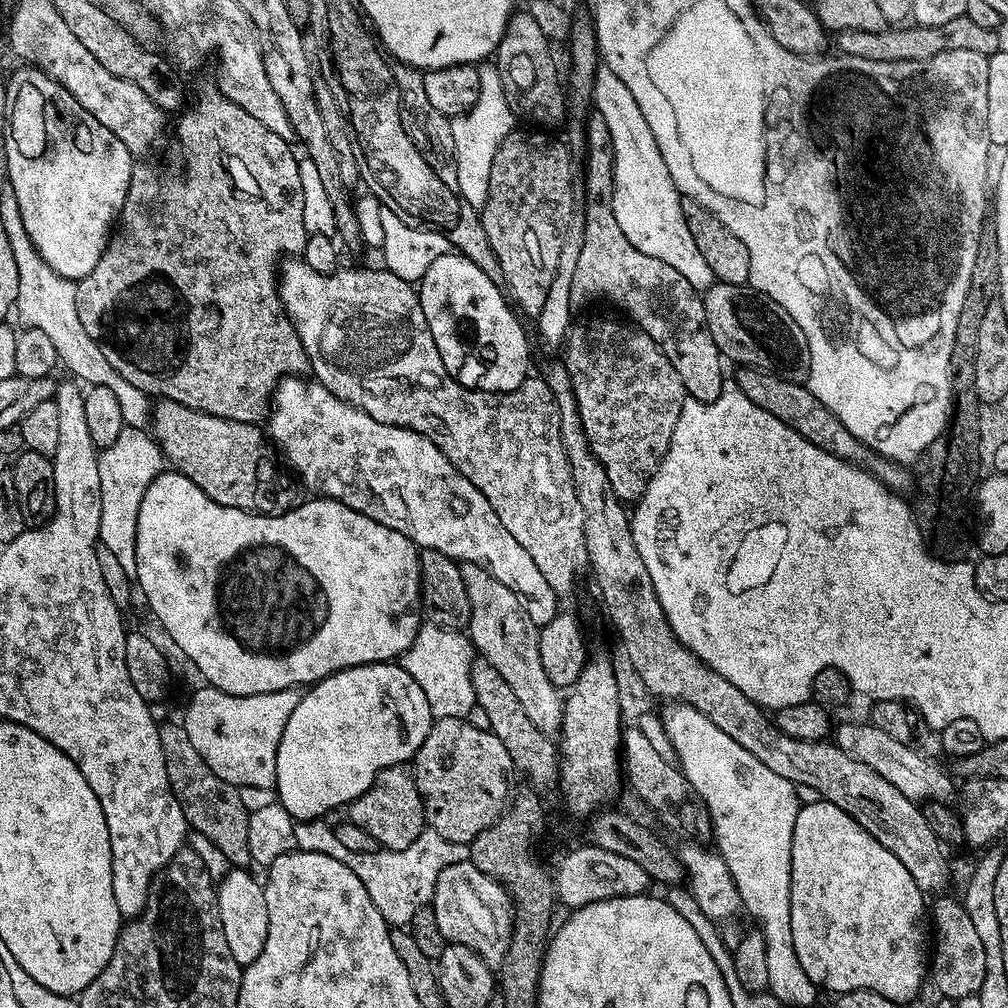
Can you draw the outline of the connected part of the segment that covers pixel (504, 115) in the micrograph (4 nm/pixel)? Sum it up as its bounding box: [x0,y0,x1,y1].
[451,62,517,210]

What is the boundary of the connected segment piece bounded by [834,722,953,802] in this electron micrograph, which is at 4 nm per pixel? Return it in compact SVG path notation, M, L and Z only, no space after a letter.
M864 722L864 724L837 723L834 728L834 743L846 754L850 754L850 758L870 766L870 770L886 778L886 782L890 782L894 790L902 790L906 798L917 802L951 801L953 780L951 775L948 777L934 761L927 760L920 752L915 752L915 747L898 742L898 738L890 738L890 734L878 730L878 726L870 722Z

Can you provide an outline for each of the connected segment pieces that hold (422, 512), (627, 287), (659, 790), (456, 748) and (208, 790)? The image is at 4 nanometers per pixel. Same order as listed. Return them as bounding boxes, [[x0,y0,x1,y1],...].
[[266,376,562,626],[570,118,726,404],[620,726,712,842],[414,717,512,845],[159,722,252,869]]

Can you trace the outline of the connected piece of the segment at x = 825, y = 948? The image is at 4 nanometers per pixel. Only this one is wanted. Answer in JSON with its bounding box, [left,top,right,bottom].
[790,800,930,1006]

